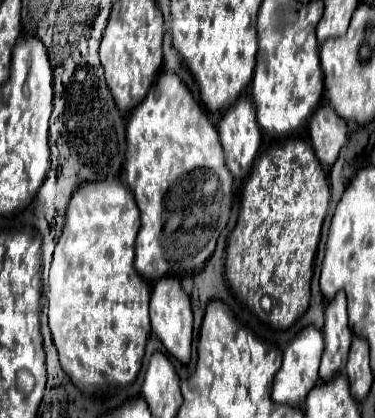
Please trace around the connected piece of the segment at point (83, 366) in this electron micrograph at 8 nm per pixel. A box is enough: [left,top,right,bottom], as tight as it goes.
[47,180,151,394]

